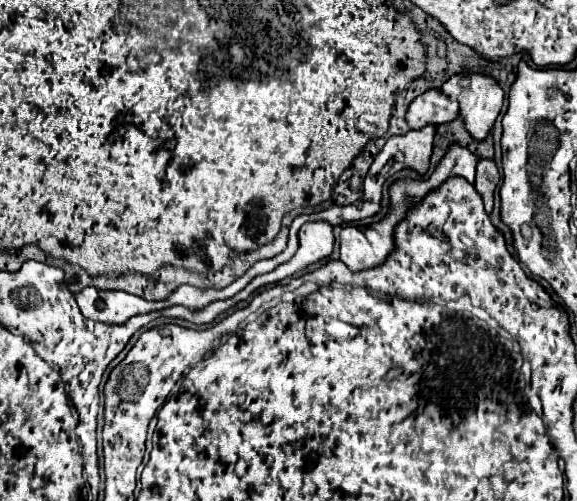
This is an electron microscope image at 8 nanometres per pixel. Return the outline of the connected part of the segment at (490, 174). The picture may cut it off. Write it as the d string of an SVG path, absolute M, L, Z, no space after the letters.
M481 158L477 164L475 188L477 188L477 192L481 192L487 212L493 210L493 192L497 188L497 182L499 182L499 172L497 172L495 160L493 158Z

